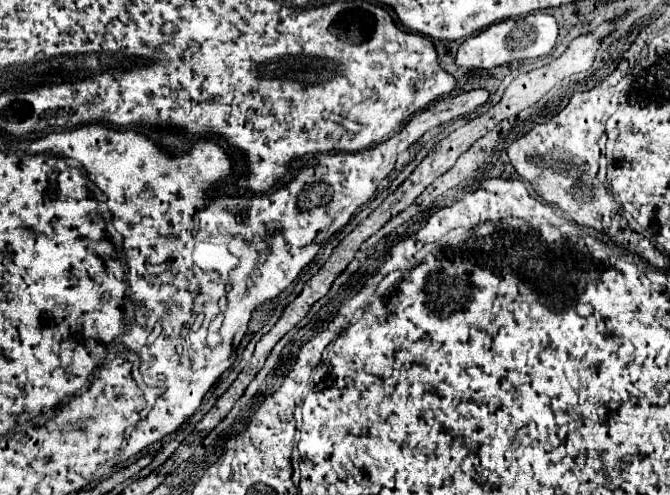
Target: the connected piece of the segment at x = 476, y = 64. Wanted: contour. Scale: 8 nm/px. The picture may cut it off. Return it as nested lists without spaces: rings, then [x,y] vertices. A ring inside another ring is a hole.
[[[533,12],[519,18],[507,18],[503,22],[491,24],[483,32],[467,38],[455,56],[455,64],[463,68],[495,68],[501,64],[509,64],[513,60],[525,58],[541,58],[547,56],[557,40],[557,22],[547,12]]]

